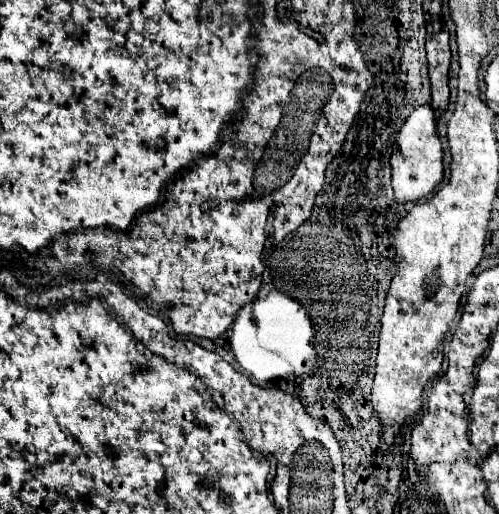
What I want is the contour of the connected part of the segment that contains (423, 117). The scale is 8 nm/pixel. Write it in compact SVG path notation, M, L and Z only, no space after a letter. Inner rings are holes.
M429 104L415 108L401 126L391 154L393 190L397 202L419 200L427 196L443 180L443 148L435 128L435 110Z

